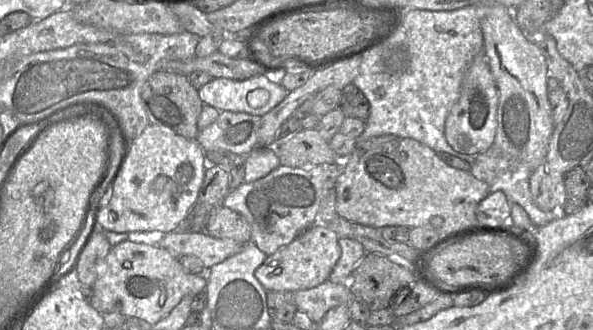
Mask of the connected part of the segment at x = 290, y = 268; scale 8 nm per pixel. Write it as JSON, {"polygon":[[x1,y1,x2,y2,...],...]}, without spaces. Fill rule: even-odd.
{"polygon":[[317,223,297,236,290,244,267,256,255,270,255,277,266,291,296,292,326,282,341,256,339,237,326,224]]}

